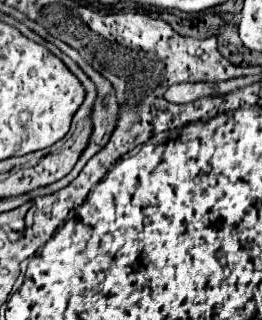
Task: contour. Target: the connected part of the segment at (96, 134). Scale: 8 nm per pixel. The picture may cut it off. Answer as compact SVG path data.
M79 54L73 58L81 68L83 72L97 84L97 98L95 98L95 104L93 104L93 110L91 110L91 136L89 136L89 144L87 148L81 152L77 164L73 166L77 172L85 166L85 162L105 146L105 140L109 140L111 132L113 132L113 124L117 120L115 116L115 92L113 92L113 86L103 78L99 76Z

